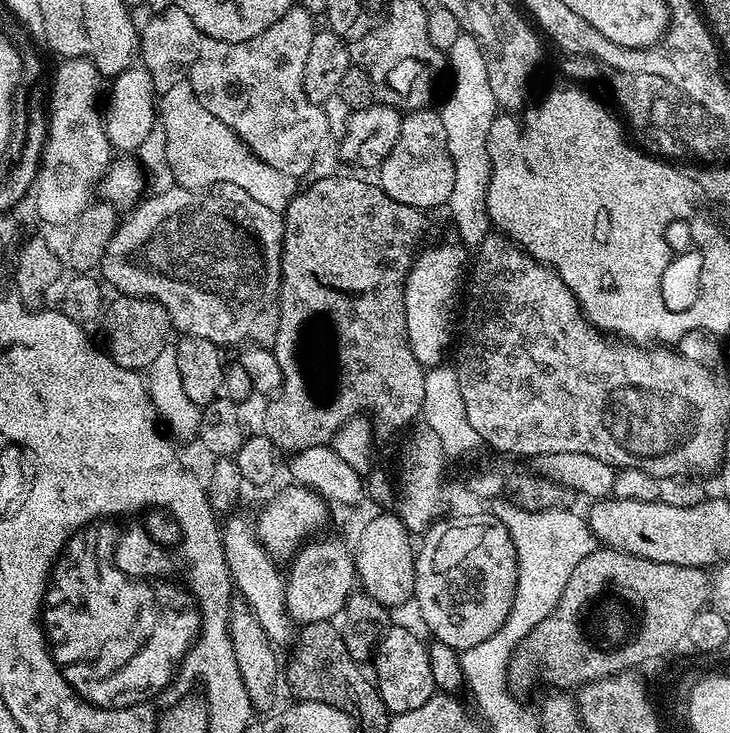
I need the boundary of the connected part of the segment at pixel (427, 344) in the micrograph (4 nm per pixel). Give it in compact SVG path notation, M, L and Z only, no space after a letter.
M456 242L426 248L413 259L412 267L408 269L408 279L404 281L404 317L410 350L419 364L429 369L445 363L444 351L452 336L452 299L459 288L461 291L466 276L466 252Z

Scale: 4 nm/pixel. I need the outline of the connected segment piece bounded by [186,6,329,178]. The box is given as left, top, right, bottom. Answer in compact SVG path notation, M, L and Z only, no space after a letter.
M297 6L282 14L274 26L262 30L258 38L237 44L204 38L186 77L198 101L219 121L224 122L259 160L266 162L266 166L274 166L274 170L282 170L282 174L297 178L303 178L311 170L324 140L329 139L323 107L312 104L306 98L306 90L302 86L306 54L310 54L310 42L318 31L317 25L312 23L312 13Z

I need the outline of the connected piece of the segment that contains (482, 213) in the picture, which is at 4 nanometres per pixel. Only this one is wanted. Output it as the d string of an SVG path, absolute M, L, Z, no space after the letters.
M475 46L463 48L447 53L450 76L452 72L452 89L448 92L448 101L439 105L438 111L442 127L446 130L446 146L450 146L450 158L454 162L454 190L450 190L446 208L452 211L452 224L460 235L459 243L465 249L476 250L490 235L488 187L492 163L488 153L488 135L498 115L498 105L494 90L490 90L484 51Z

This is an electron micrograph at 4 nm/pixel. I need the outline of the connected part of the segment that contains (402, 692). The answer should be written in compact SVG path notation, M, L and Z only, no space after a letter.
M392 626L387 629L376 645L376 676L374 683L389 713L418 710L437 691L434 674L430 674L428 644L419 640L417 633Z

